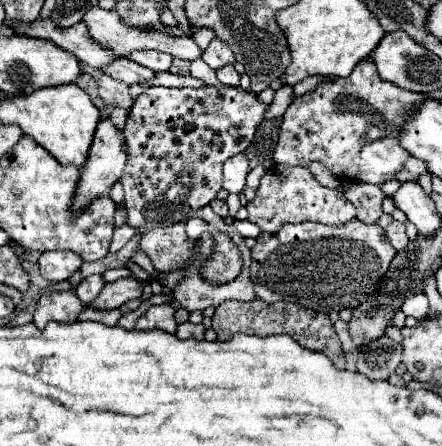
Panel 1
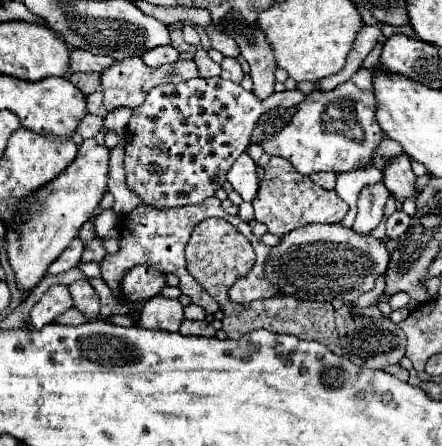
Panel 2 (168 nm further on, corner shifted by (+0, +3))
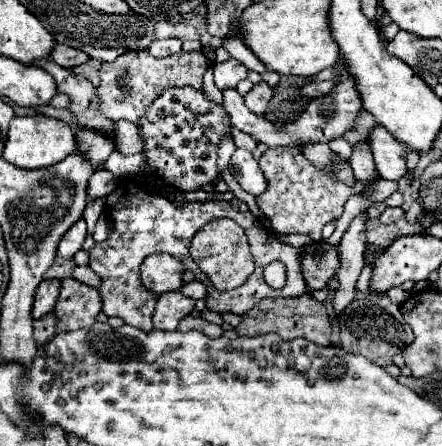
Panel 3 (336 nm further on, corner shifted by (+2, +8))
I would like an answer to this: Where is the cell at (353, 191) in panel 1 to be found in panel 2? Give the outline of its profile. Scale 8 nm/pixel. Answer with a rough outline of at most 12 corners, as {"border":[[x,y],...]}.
{"border":[[383,183],[361,189],[353,231],[369,235],[389,199]]}

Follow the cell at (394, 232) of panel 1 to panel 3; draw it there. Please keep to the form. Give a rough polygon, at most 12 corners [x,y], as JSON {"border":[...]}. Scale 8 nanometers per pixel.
{"border":[[385,208],[379,216],[383,224],[397,222],[405,216],[403,208]]}

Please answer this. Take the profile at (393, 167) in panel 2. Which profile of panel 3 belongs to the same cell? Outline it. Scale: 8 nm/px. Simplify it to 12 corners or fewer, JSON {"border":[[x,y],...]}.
{"border":[[375,126],[369,146],[381,178],[407,174],[405,146],[383,126]]}

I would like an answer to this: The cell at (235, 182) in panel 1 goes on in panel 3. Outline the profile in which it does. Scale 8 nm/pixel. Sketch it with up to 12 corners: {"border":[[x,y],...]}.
{"border":[[247,150],[233,152],[229,172],[253,196],[267,188],[257,160]]}

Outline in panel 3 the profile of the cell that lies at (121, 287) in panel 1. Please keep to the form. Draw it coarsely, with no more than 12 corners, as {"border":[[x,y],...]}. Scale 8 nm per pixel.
{"border":[[169,254],[141,264],[141,282],[155,294],[179,290],[185,268]]}

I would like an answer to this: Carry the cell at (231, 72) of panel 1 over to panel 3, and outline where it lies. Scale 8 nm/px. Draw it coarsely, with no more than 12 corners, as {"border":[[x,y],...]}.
{"border":[[233,58],[213,64],[219,90],[235,88],[247,68]]}

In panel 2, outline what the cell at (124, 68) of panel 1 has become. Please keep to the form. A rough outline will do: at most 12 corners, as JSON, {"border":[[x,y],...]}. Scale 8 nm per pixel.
{"border":[[71,51],[69,71],[103,73],[115,61],[89,51]]}

